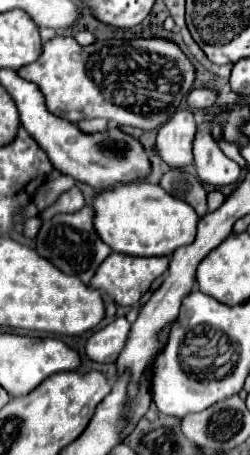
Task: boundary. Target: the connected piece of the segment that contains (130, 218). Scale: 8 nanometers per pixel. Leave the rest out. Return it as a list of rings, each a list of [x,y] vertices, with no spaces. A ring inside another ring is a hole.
[[[135,182],[129,186],[115,186],[101,192],[93,200],[95,228],[113,252],[131,256],[169,256],[177,248],[193,244],[199,216],[189,204],[169,196],[161,186],[149,182]]]

